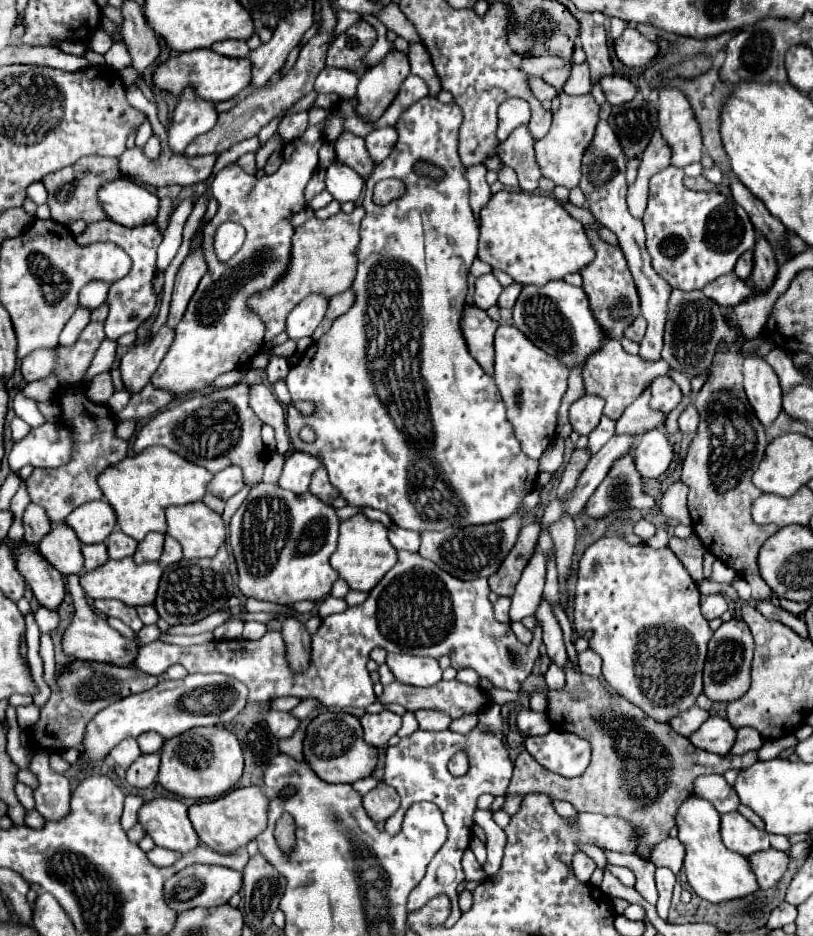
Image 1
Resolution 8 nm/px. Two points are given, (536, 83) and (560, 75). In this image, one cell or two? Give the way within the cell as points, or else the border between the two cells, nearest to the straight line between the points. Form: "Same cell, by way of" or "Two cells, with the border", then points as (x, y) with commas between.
Two cells, with the border (541, 78), (542, 81), (544, 81), (546, 84), (555, 87), (559, 92)

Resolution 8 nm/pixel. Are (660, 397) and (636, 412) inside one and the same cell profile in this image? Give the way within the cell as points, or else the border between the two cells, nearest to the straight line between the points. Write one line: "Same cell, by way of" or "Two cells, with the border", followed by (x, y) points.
Two cells, with the border (649, 388), (650, 408), (653, 409), (654, 412), (661, 412), (664, 413), (666, 416)

